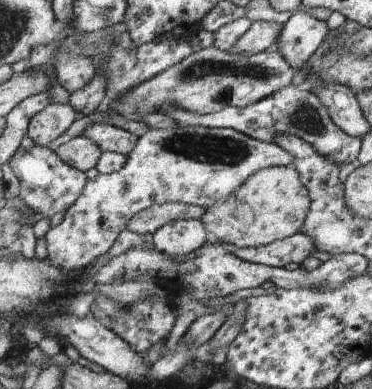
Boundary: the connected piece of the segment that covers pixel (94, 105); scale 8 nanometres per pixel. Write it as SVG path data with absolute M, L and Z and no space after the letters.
M96 74L84 88L70 95L70 104L79 115L92 114L100 110L107 102L108 78L104 74Z

